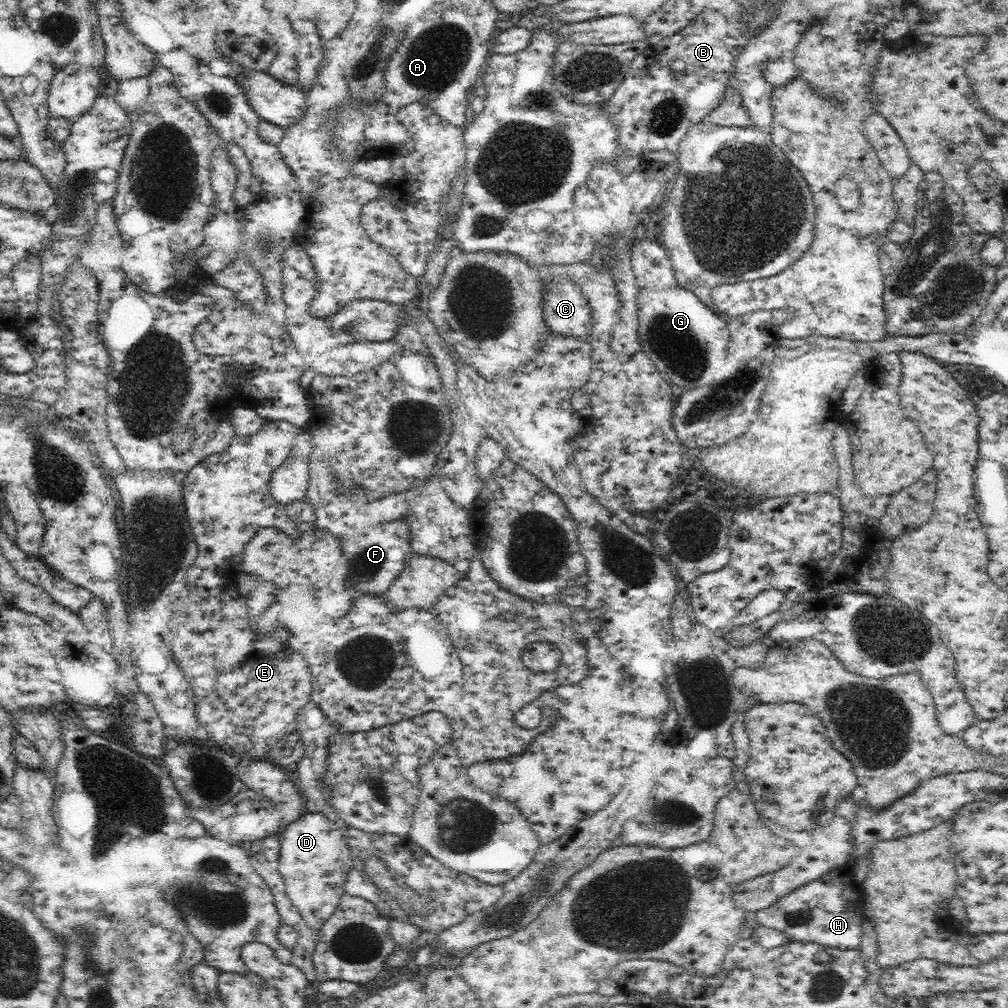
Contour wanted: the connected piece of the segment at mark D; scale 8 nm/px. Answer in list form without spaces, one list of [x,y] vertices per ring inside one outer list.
[[[309,809],[298,819],[292,820],[286,828],[282,828],[278,834],[280,838],[281,850],[275,858],[278,872],[285,882],[285,891],[293,905],[298,909],[304,922],[308,922],[309,935],[315,937],[318,929],[324,922],[334,914],[334,910],[339,906],[342,896],[346,893],[344,884],[347,874],[353,868],[351,850],[346,842],[344,831],[341,826],[333,823],[329,818],[320,812]]]

